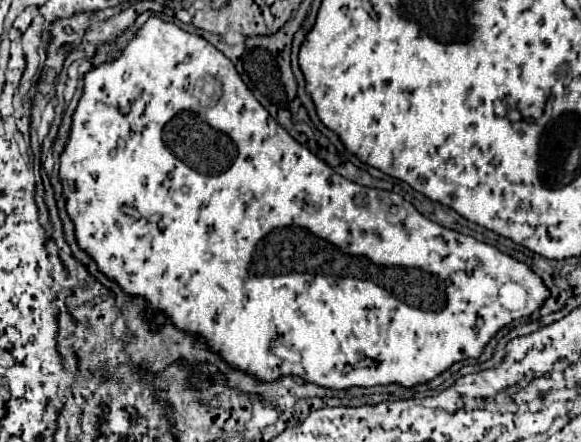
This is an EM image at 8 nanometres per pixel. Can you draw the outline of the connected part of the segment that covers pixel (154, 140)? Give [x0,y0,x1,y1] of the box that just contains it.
[59,16,551,390]

